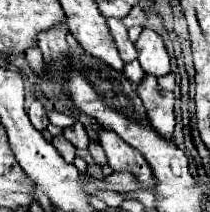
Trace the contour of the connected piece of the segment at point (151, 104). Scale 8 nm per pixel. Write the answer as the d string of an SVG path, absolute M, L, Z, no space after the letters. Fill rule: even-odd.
M145 75L141 79L141 85L137 87L137 95L141 97L145 111L147 111L147 121L165 139L173 139L173 129L175 129L175 113L173 113L173 93L163 91L157 87L157 79Z

